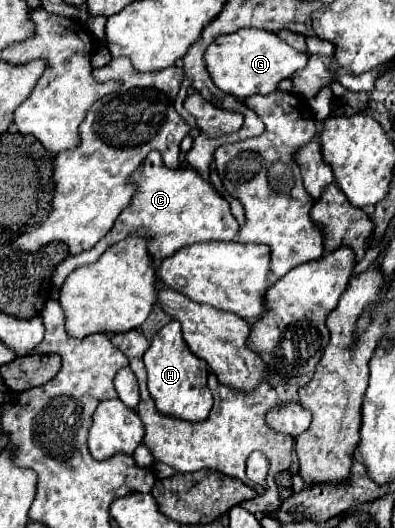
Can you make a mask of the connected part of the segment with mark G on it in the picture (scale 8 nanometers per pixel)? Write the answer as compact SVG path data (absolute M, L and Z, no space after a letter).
M241 29L229 35L219 35L203 53L205 67L213 79L213 83L237 97L247 99L249 95L269 95L277 89L277 83L291 77L295 71L307 65L307 55L295 51L275 33L263 29Z

